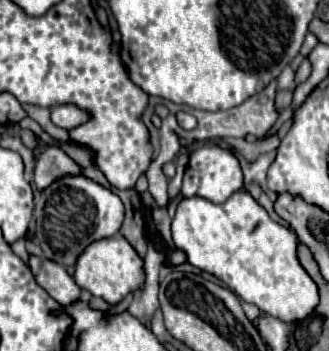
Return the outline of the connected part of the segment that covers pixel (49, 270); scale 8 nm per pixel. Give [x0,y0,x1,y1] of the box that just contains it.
[29,254,83,306]

